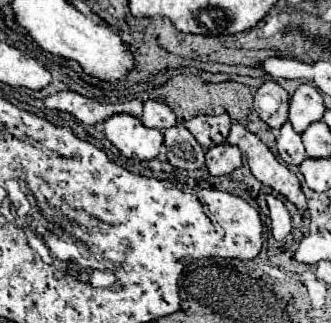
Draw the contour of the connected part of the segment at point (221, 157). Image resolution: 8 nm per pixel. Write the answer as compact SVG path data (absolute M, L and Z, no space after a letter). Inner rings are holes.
M214 145L206 151L206 167L212 175L230 175L236 167L242 165L242 153L236 145Z

